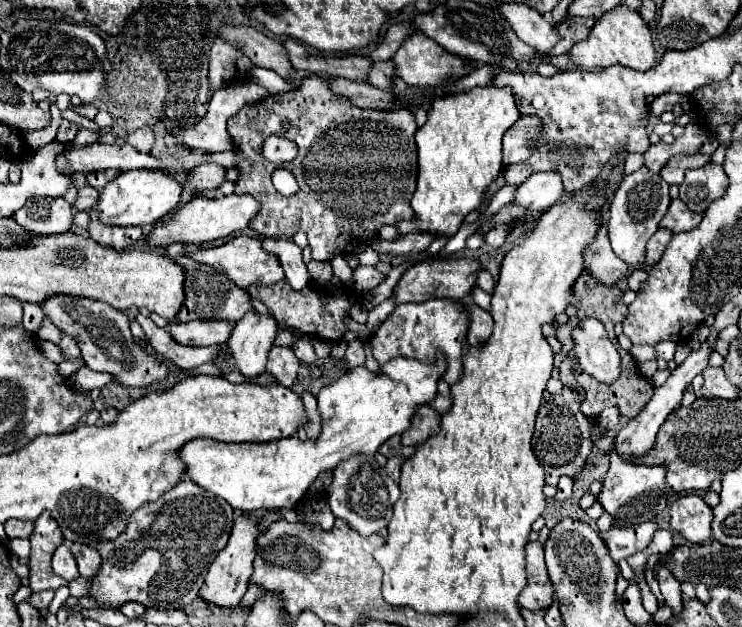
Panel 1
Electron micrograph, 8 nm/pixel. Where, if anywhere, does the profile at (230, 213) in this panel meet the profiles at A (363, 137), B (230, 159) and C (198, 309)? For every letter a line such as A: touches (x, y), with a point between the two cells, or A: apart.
A: touches (256, 200)
B: apart
C: touches (175, 242)

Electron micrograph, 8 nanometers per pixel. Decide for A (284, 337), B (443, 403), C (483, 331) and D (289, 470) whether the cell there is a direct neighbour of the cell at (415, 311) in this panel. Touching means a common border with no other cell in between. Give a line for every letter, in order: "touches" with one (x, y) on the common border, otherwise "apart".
A: apart
B: touches (445, 382)
C: touches (467, 324)
D: touches (421, 361)

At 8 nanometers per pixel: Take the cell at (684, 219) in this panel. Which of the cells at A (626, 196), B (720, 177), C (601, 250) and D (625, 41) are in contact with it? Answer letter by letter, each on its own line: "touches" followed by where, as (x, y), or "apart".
A: touches (665, 214)
B: touches (688, 207)
C: apart
D: apart

